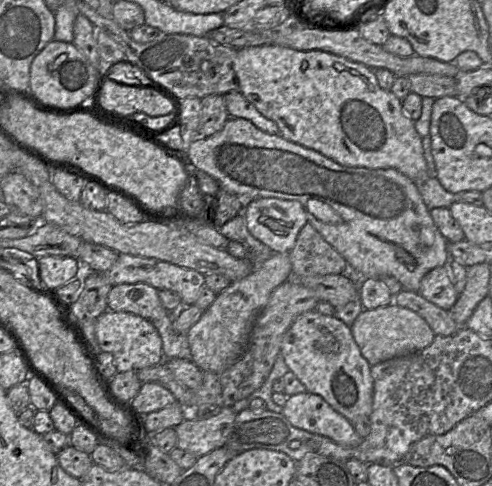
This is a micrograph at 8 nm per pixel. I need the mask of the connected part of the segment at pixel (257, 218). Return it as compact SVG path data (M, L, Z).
M255 199L242 214L249 233L274 253L289 253L307 223L303 206L295 200Z

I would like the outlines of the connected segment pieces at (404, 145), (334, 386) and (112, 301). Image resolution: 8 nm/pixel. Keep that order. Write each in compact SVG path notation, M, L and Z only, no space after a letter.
M264 44L238 48L233 69L241 93L262 115L277 123L285 139L313 149L342 166L393 168L414 183L430 177L415 121L405 114L402 101L396 95L379 86L374 70L366 65L321 50L302 51Z
M316 310L305 312L285 332L280 354L306 390L321 396L336 412L349 421L357 416L369 417L373 402L371 365L362 356L351 327L344 322Z
M145 283L113 286L108 293L107 308L135 314L149 321L162 319L170 313L163 307L158 290Z

